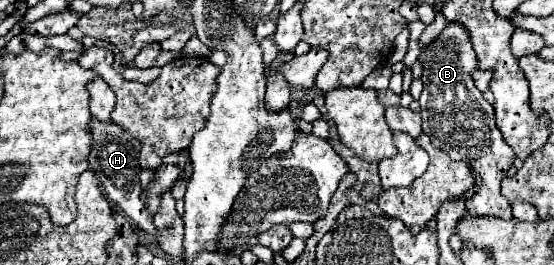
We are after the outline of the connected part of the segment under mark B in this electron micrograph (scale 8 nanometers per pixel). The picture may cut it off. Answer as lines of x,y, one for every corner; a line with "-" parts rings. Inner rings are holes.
448,24
442,34
436,38
432,46
422,50
424,74
422,84
424,92
420,96
420,116
422,116
422,132
430,136
432,144
444,150
452,160
468,162
472,170
476,170
482,178
478,192
466,202
466,214
470,216
498,216
512,218
512,208
506,198
500,194
500,182
512,166
516,154
504,142
500,130
494,122
494,108
488,100
484,100
482,92
474,86
472,72
478,62
474,58
474,48
470,36
462,26

